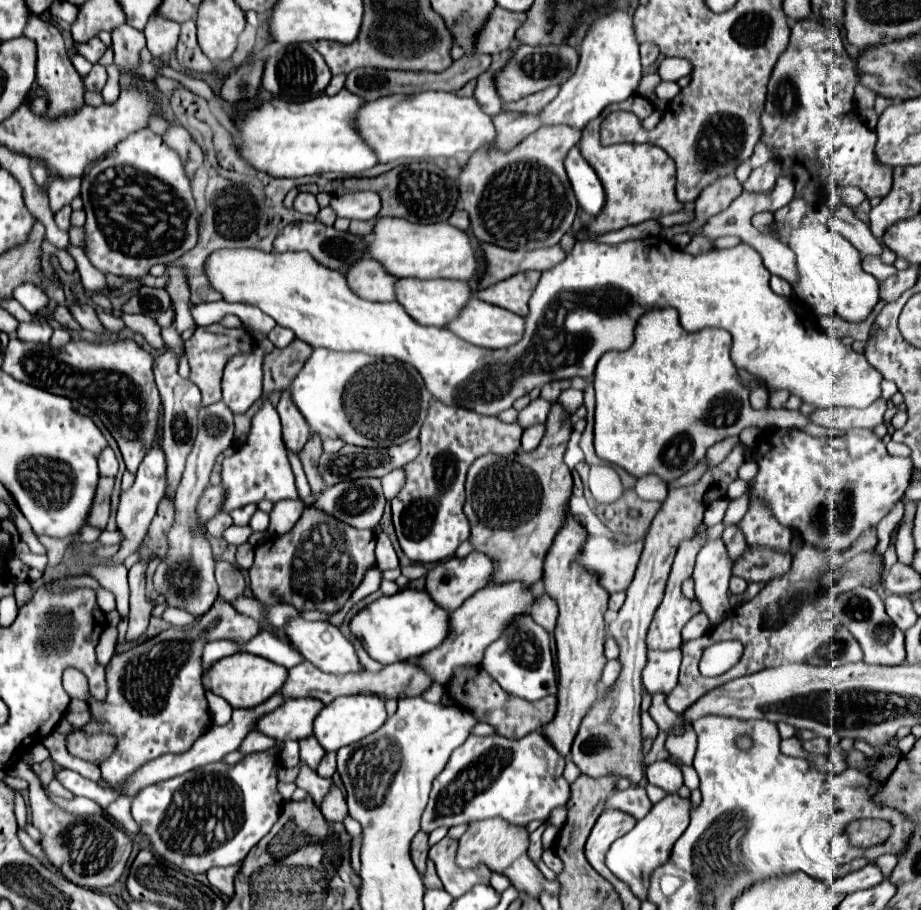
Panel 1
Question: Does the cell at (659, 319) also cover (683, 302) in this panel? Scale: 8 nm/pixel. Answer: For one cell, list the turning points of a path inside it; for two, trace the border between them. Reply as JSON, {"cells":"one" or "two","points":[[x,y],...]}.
{"cells":"two","points":[[635,333],[638,320],[644,317],[644,314],[655,309],[664,308],[675,308],[678,311],[682,328],[690,332]]}

